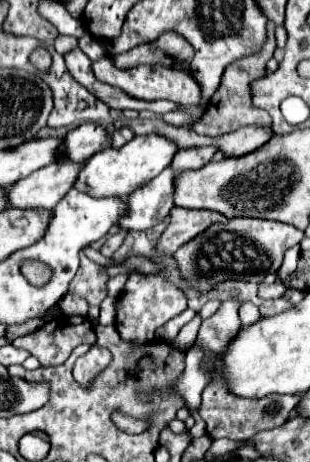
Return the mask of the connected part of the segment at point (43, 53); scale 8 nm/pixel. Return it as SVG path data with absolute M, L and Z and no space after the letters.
M37 47L33 53L31 53L31 63L37 65L41 71L43 69L49 69L49 63L51 63L51 55L45 47Z

